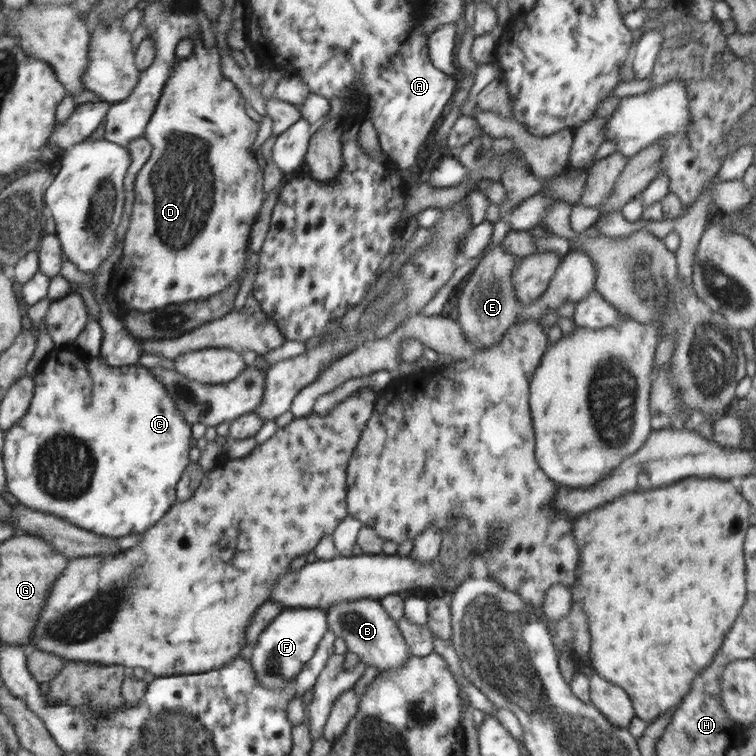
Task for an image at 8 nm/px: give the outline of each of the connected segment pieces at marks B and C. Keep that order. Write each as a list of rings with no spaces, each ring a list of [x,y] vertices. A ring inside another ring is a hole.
[[[360,598],[352,601],[339,601],[322,609],[327,615],[328,630],[337,638],[343,638],[347,651],[359,655],[366,666],[375,666],[380,671],[397,669],[407,659],[407,644],[401,638],[395,622],[379,606],[376,599]]]
[[[55,349],[51,352],[41,368],[33,374],[33,377],[36,378],[37,388],[28,414],[16,426],[5,432],[4,468],[9,493],[23,505],[67,519],[73,525],[79,525],[83,529],[106,537],[127,536],[150,530],[159,521],[159,518],[168,512],[173,504],[176,504],[174,487],[177,485],[185,466],[189,464],[187,462],[187,452],[189,452],[188,422],[185,420],[183,412],[172,402],[173,398],[168,394],[164,383],[151,370],[140,364],[108,366],[105,360],[92,354],[91,360],[85,363],[85,360],[74,358],[73,353],[64,349]]]

